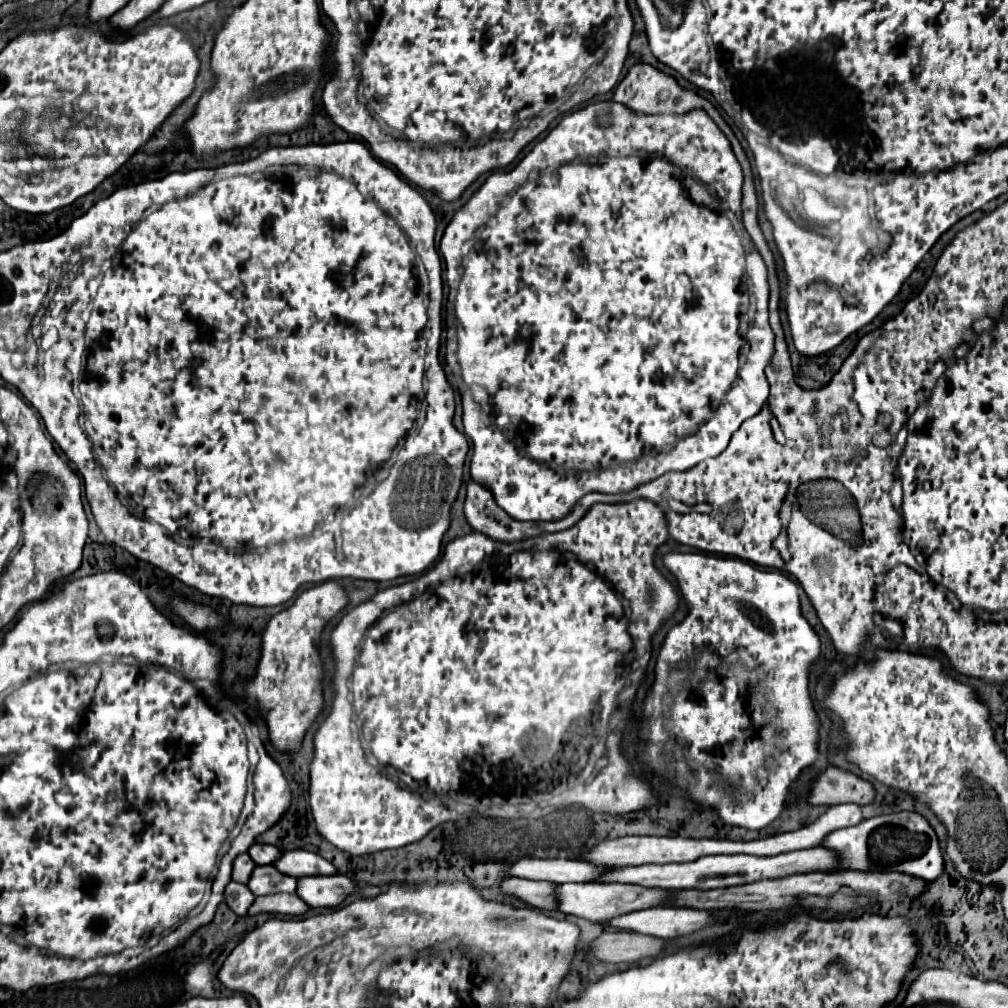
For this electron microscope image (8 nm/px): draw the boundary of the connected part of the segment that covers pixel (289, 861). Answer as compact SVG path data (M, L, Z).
M293 849L293 851L283 851L281 857L273 863L277 871L291 875L291 877L301 877L301 875L335 875L337 869L323 859L317 853L305 851L305 849Z

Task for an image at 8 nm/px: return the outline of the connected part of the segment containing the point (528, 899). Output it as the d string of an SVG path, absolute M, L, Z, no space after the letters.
M509 877L501 883L501 889L509 895L523 899L527 905L537 909L557 909L557 883L551 881L529 881L521 877Z

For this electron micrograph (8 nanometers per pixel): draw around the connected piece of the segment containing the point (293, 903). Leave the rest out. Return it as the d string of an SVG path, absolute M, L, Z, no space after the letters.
M273 893L273 895L265 895L265 897L257 897L253 901L253 905L249 907L249 915L257 915L257 913L283 913L283 915L303 915L307 911L307 903L297 897L297 895L289 895L289 893Z

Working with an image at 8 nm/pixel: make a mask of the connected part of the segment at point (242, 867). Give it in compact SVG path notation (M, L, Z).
M247 853L237 855L235 861L233 861L233 873L231 873L233 881L237 881L237 883L247 883L253 867L255 867L255 863L249 859Z

